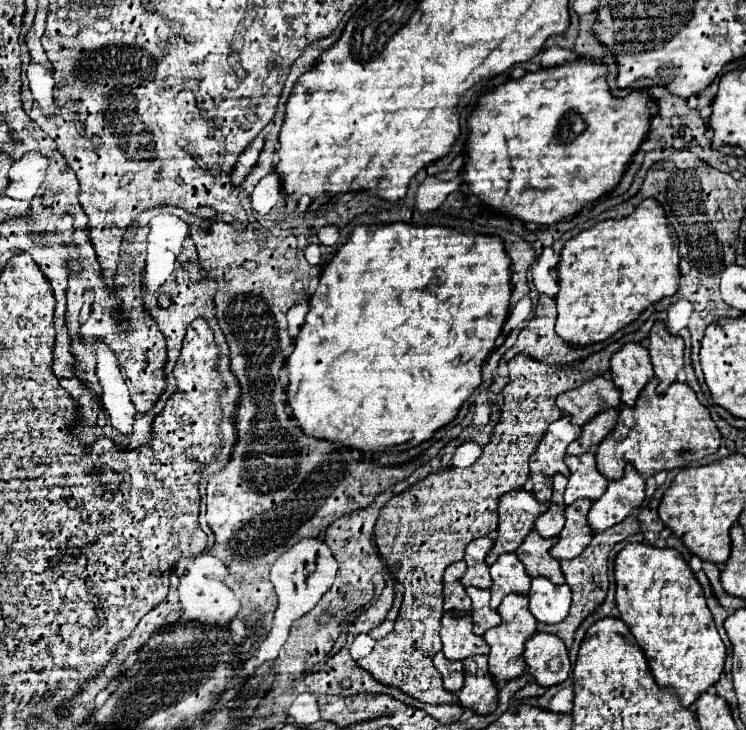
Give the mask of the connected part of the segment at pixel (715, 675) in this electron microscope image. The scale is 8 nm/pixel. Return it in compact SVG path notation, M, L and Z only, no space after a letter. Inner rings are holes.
M640 542L628 544L618 552L614 562L614 578L616 608L620 612L620 618L628 624L636 642L644 650L656 684L660 688L674 690L678 700L688 708L702 692L706 692L712 684L718 682L726 658L726 646L716 632L712 614L704 600L702 586L698 584L694 572L684 562L680 552L676 552L674 548L656 548Z

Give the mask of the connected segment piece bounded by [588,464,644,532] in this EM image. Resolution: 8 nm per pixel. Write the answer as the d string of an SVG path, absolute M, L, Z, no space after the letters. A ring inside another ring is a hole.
M626 464L622 480L610 482L604 496L592 504L588 512L588 524L594 532L602 532L622 522L632 508L642 504L642 500L644 500L644 476L636 472L632 464Z

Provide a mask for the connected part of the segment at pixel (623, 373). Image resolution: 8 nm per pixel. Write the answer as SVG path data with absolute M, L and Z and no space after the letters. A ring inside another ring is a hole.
M636 342L624 344L610 360L610 374L616 388L622 392L622 402L634 406L638 394L654 376L648 350Z

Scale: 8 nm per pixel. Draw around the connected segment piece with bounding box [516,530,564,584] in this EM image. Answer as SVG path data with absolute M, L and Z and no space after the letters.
M532 530L526 536L526 540L518 546L516 556L526 566L528 576L532 576L532 578L544 576L544 578L552 580L554 584L562 584L564 582L564 574L560 570L560 562L554 560L550 556L550 552L548 552L554 544L556 544L556 538L542 538L538 534L538 530Z

